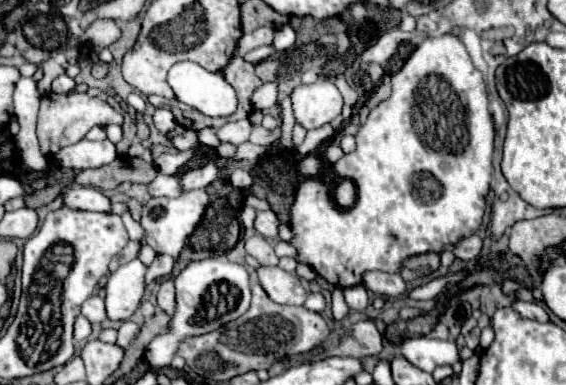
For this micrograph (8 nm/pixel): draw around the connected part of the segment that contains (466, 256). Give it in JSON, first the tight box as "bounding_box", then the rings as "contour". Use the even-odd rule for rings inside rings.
{"bounding_box":[454,234,482,260],"contour":[[[470,234],[460,238],[454,244],[454,256],[460,260],[476,260],[480,254],[480,248],[482,248],[482,238],[478,234]]]}

